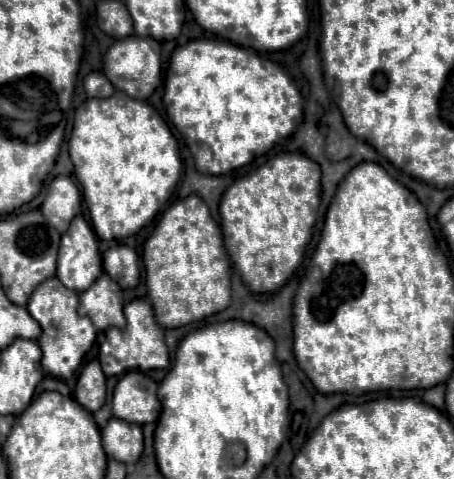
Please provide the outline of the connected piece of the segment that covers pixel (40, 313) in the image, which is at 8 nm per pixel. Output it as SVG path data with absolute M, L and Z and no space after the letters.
M51 277L43 281L31 295L27 309L31 317L41 325L43 333L39 337L39 347L43 351L43 369L45 373L59 377L59 379L71 379L77 369L81 367L81 361L85 353L93 347L95 341L95 327L89 321L89 317L81 317L77 313L79 307L79 295L71 289L65 289L57 277Z

